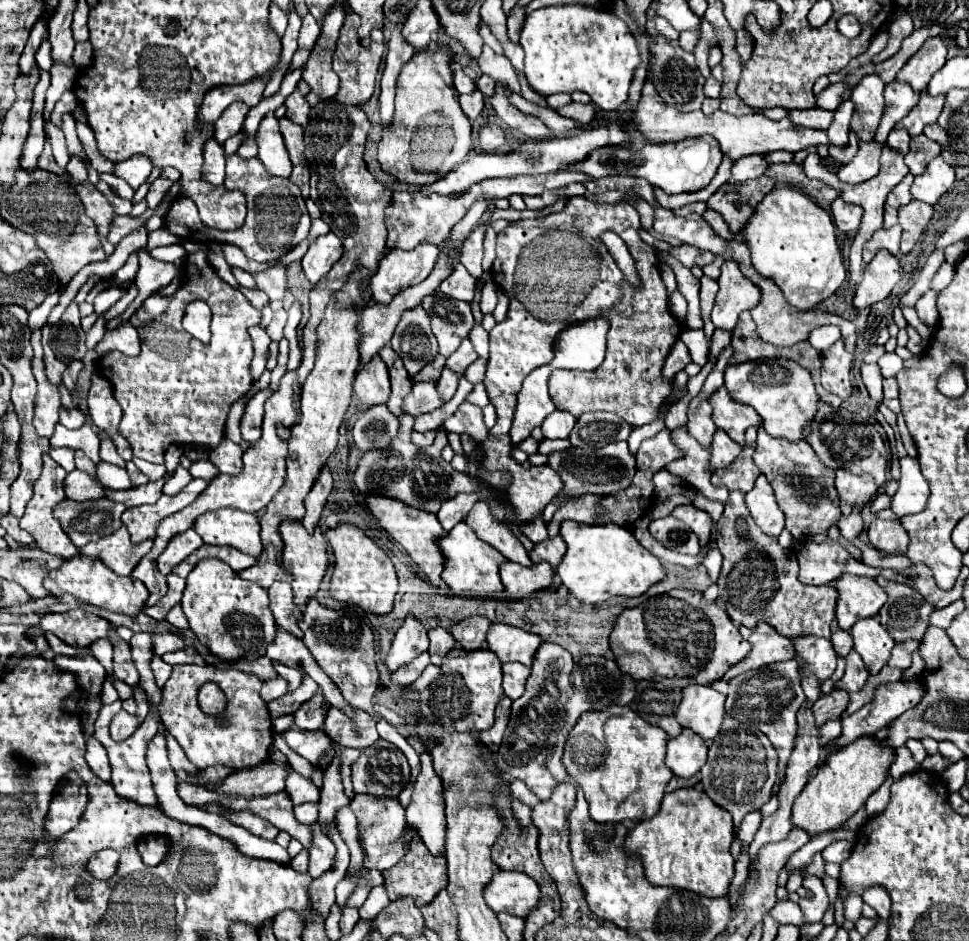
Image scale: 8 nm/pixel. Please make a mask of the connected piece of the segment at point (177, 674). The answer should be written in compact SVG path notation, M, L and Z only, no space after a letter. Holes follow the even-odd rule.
M176 665L172 677L162 687L160 719L198 769L214 765L224 765L232 771L258 767L270 757L270 747L274 741L268 707L258 695L260 687L262 681L256 675L238 671L234 667L218 669L212 665ZM206 681L216 681L226 693L226 713L220 717L206 715L198 707L198 689ZM164 711L168 711L170 717L164 717Z

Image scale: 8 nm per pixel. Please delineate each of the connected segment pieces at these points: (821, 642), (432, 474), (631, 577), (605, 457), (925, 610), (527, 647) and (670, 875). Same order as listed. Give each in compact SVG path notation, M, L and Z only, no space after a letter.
M796 637L792 639L796 649L796 659L804 663L806 667L800 667L806 675L816 675L820 681L828 679L836 669L836 651L832 649L832 643L822 637Z
M410 417L400 419L398 435L394 437L394 443L386 447L386 451L366 451L358 463L358 469L354 473L354 485L364 495L386 495L390 499L398 499L400 503L406 503L408 507L438 513L442 501L458 495L458 493L470 493L478 489L478 481L470 475L456 473L450 463L446 463L440 457L442 447L448 444L446 430L441 424L435 429L437 434L434 445L416 449L410 441Z
M564 521L562 529L560 529L560 535L566 541L568 551L564 555L564 561L556 569L556 577L562 581L562 585L574 597L578 597L580 601L590 603L590 605L602 603L602 601L606 601L606 599L610 599L614 595L640 597L652 585L666 579L666 569L662 567L660 559L664 563L676 563L676 565L684 565L684 567L694 567L694 565L702 563L704 555L714 545L714 543L710 543L708 547L704 547L700 551L700 555L690 557L690 555L680 555L678 551L670 551L670 549L662 547L650 533L642 531L638 527L634 529L633 533L634 535L628 529L618 527L616 523L582 525L582 523L576 523L576 521Z
M616 441L616 443L610 443L602 449L596 449L596 451L584 451L584 449L568 449L568 451L560 451L560 453L554 453L550 455L550 461L548 465L552 469L556 469L564 481L564 489L562 493L544 509L544 517L550 519L550 515L556 513L556 509L562 505L562 501L566 497L580 497L584 493L596 493L596 495L610 495L610 493L616 493L620 489L626 489L630 487L632 483L632 477L634 477L634 471L636 471L636 459L634 455L630 453L628 449L628 443L626 441Z
M878 577L876 581L878 585L884 587L888 595L886 605L880 609L882 627L894 637L896 643L906 639L920 641L928 629L928 617L932 613L932 605L928 605L908 585L900 585L884 577Z
M502 623L490 625L490 633L486 635L486 647L492 653L496 653L502 663L518 661L526 667L532 665L534 653L540 647L540 643L542 639L538 635Z
M676 789L666 793L660 805L658 815L652 819L640 821L626 839L626 851L634 851L642 857L646 879L652 885L672 885L680 889L694 891L706 897L726 897L730 881L734 877L734 857L730 855L730 847L734 841L734 823L726 809L718 807L706 793L696 789Z

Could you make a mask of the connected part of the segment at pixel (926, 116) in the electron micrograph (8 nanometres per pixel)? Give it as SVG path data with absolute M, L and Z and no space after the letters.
M924 89L920 93L918 105L898 123L898 127L908 129L910 135L920 135L926 123L936 123L942 107L944 107L944 95L932 97L932 95L926 95L926 89Z

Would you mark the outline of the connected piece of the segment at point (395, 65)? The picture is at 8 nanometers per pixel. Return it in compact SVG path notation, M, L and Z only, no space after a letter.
M394 27L392 37L388 41L388 55L386 55L386 67L380 81L380 115L382 115L382 127L386 127L394 115L394 91L396 91L396 79L400 75L402 65L414 55L414 47L402 39L400 27Z

